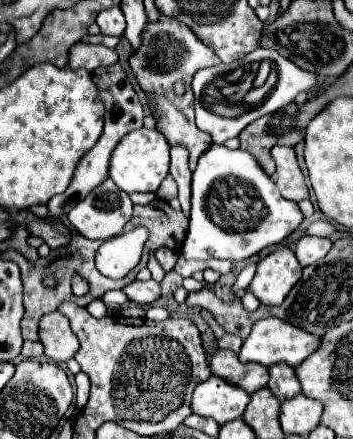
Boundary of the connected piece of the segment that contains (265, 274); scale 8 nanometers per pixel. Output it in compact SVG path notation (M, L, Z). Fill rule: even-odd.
M280 248L258 262L250 286L236 292L235 296L241 299L246 292L252 292L262 304L280 306L300 276L302 266L298 264L294 252L290 248Z

